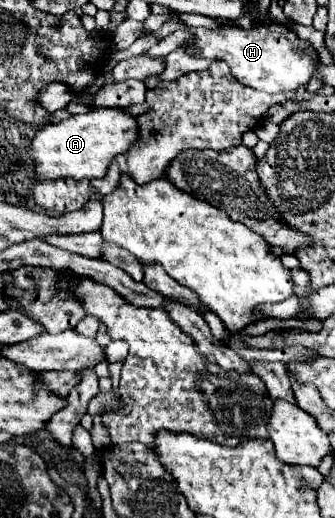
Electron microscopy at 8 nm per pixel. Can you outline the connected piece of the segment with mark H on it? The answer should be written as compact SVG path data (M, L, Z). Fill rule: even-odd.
M167 21L161 29L153 31L157 39L167 37L173 31L189 29L193 33L193 41L185 45L185 53L189 55L203 55L205 59L219 59L231 67L231 73L243 85L249 85L257 91L267 93L289 93L305 87L315 71L315 63L319 63L317 51L307 43L301 41L295 31L279 23L255 23L251 29L241 29L235 23L221 21L219 29L201 29L201 27L187 27L181 21Z

